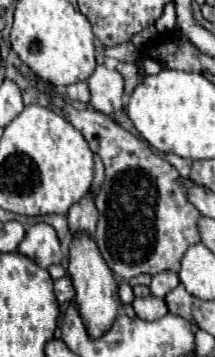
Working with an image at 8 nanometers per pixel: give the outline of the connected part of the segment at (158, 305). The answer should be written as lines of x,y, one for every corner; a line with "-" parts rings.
149,294
147,298
135,298
131,302
131,306
135,308
135,314
143,320
157,320
161,316
165,316
169,310
167,310
167,304
163,298
157,298
153,294

